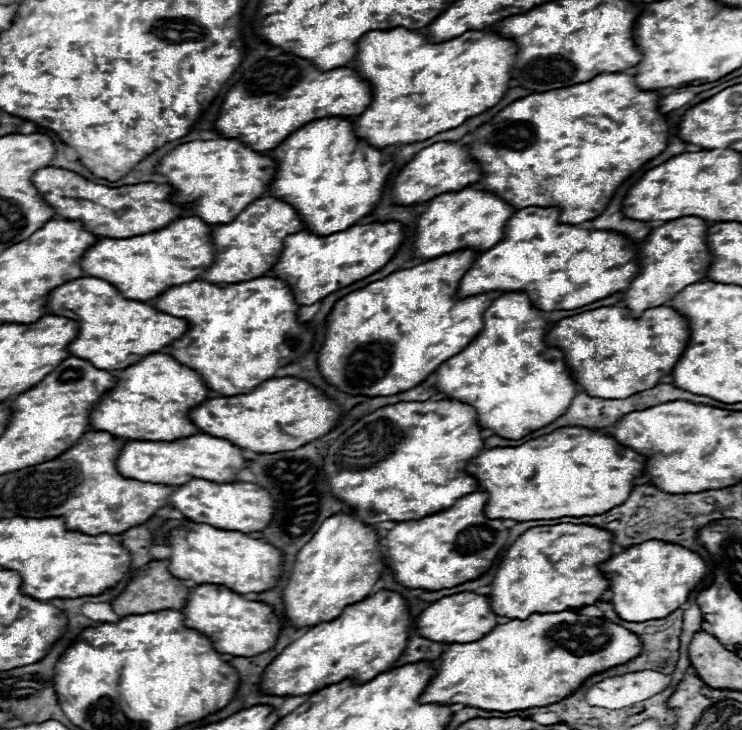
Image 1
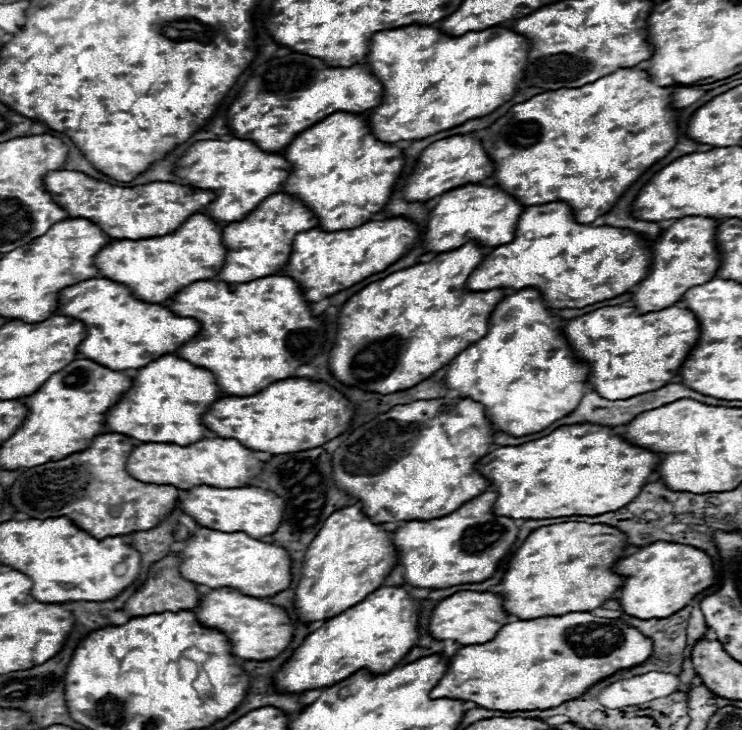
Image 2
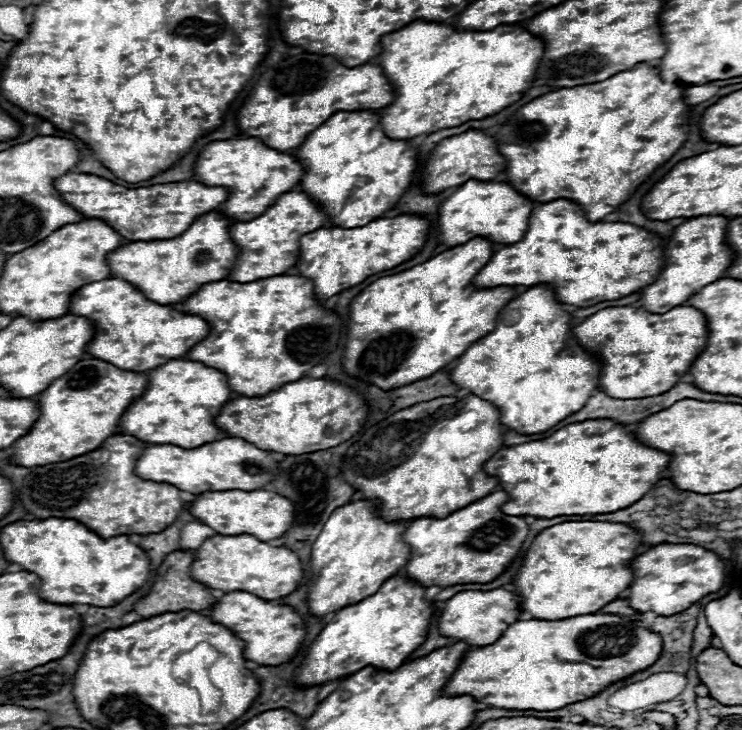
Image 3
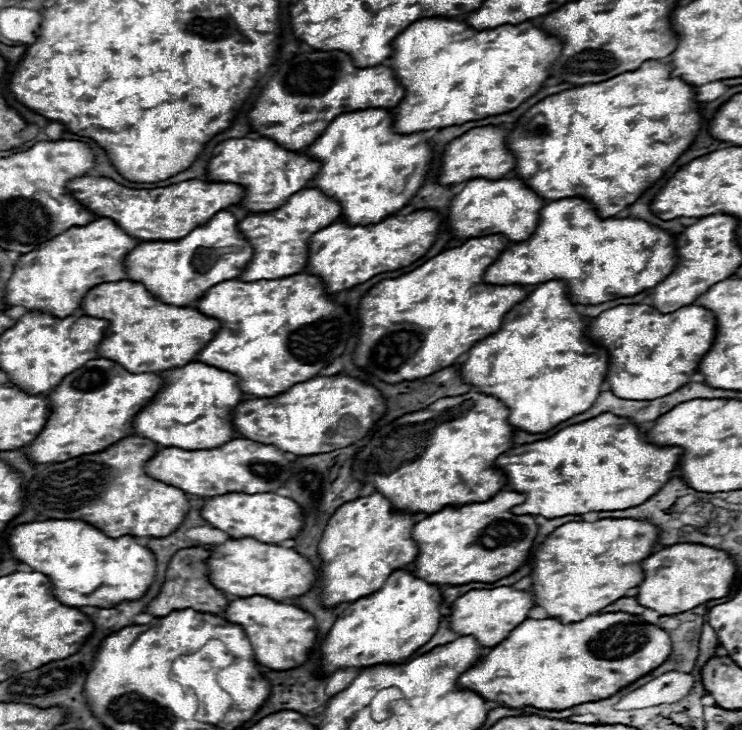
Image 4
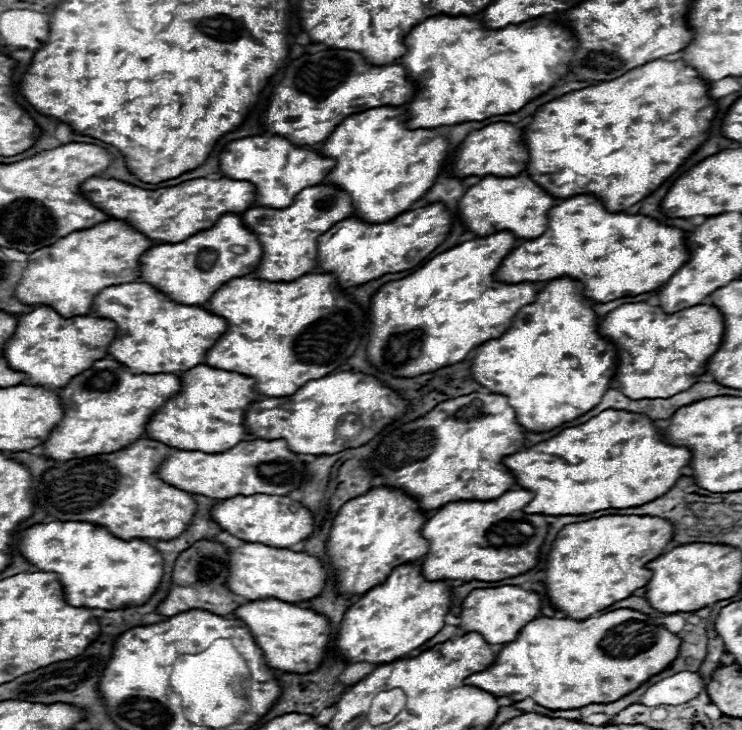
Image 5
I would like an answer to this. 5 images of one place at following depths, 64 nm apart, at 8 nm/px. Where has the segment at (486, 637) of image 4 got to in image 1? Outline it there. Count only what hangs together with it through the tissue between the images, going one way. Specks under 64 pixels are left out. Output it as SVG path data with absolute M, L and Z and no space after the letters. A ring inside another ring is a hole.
M460 592L446 598L440 598L438 602L430 604L418 618L416 630L434 642L476 642L478 638L484 638L498 626L500 618L490 608L490 598L480 596L474 592Z

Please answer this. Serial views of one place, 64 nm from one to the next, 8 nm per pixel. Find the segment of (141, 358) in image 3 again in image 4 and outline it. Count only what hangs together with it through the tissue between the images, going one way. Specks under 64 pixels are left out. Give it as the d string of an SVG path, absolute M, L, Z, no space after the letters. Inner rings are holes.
M130 280L106 282L106 284L92 288L84 298L82 314L92 316L92 318L104 318L110 322L106 338L98 348L98 354L102 358L108 358L108 360L122 364L132 374L162 372L162 370L172 370L174 366L186 366L186 364L196 360L198 350L202 350L202 346L206 346L206 342L210 342L210 338L214 338L214 334L218 332L218 320L216 318L210 318L210 316L206 316L194 308L182 308L182 306L166 304L166 302L154 298L140 282L130 282Z

